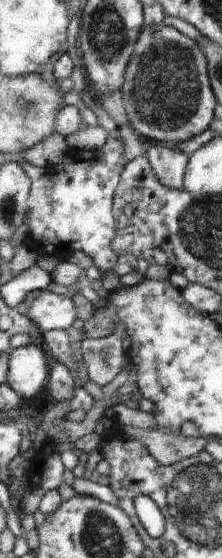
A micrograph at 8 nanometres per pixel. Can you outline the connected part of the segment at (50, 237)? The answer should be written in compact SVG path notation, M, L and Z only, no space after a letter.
M116 128L103 149L70 150L63 163L42 168L26 161L22 166L33 180L33 189L27 205L27 224L30 234L27 245L40 253L63 255L77 249L90 256L102 278L117 275L115 265L121 261L113 247L118 221L114 211L116 191L126 167L125 141Z

